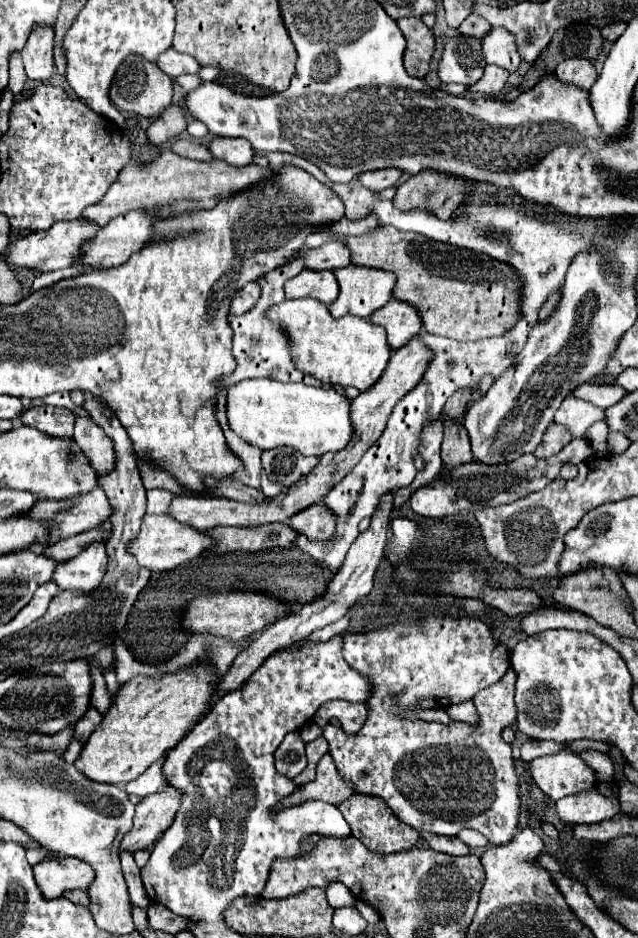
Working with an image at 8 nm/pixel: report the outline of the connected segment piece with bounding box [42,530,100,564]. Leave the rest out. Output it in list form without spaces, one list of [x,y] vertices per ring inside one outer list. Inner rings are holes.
[[[88,530],[88,532],[82,532],[82,534],[76,534],[72,538],[66,538],[66,540],[58,540],[50,546],[46,546],[42,552],[44,556],[50,556],[54,562],[64,562],[64,560],[70,560],[72,556],[78,556],[78,552],[82,552],[92,540],[96,540],[100,536],[98,530]]]

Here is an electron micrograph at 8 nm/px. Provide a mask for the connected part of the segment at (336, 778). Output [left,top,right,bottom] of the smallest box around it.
[282,754,354,806]

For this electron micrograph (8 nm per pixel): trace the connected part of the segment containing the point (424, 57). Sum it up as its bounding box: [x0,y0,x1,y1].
[398,18,436,78]

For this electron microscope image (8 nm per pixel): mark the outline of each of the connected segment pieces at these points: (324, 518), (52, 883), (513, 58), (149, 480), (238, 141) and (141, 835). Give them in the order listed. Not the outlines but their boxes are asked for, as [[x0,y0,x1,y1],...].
[[288,504,334,540],[34,858,94,898],[480,28,522,72],[138,460,184,494],[208,138,254,166],[122,784,182,852]]

